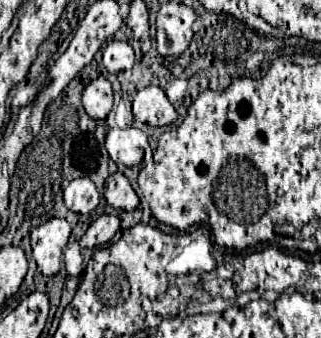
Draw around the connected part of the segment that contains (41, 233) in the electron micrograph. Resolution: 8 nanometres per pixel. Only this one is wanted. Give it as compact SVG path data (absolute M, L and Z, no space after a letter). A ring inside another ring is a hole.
M51 218L31 232L33 258L45 276L55 276L61 268L63 248L67 246L71 226L63 218Z

